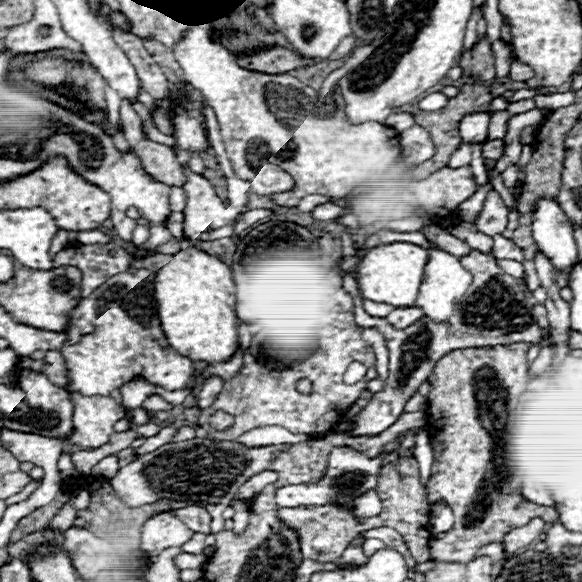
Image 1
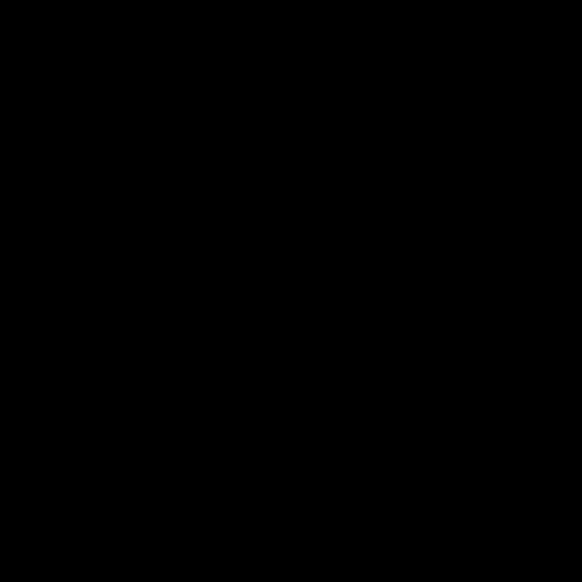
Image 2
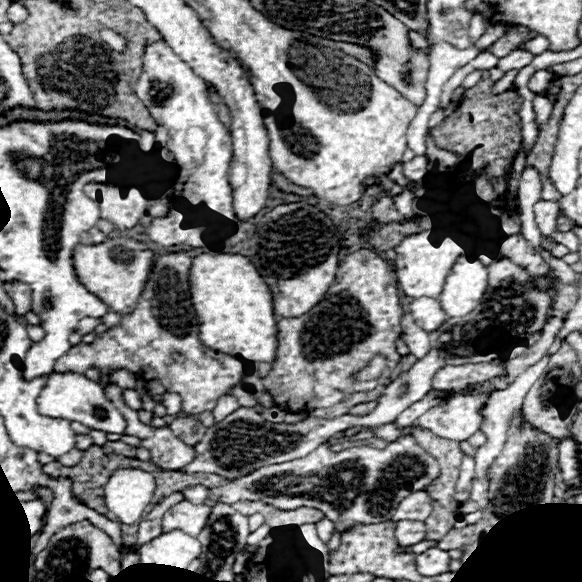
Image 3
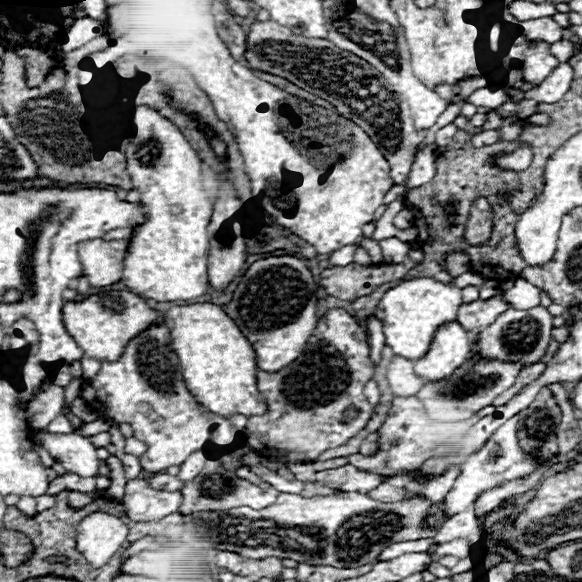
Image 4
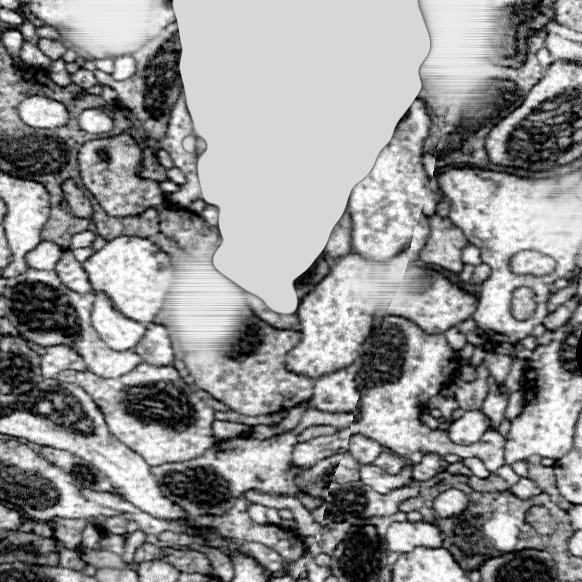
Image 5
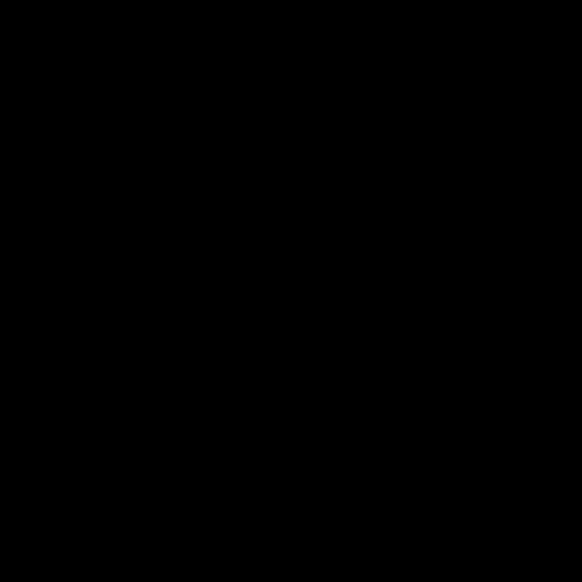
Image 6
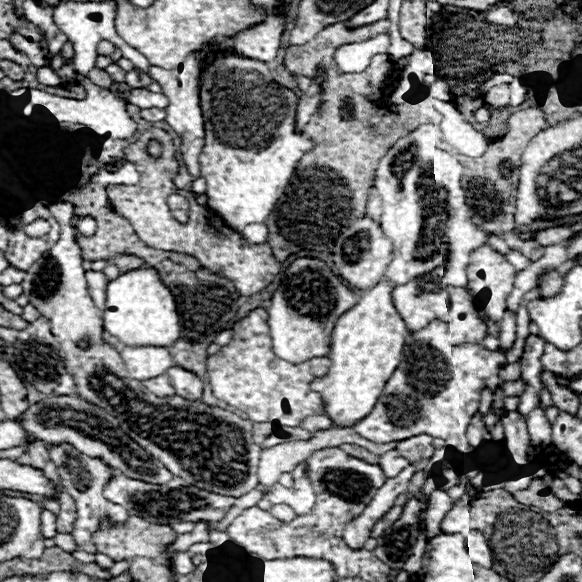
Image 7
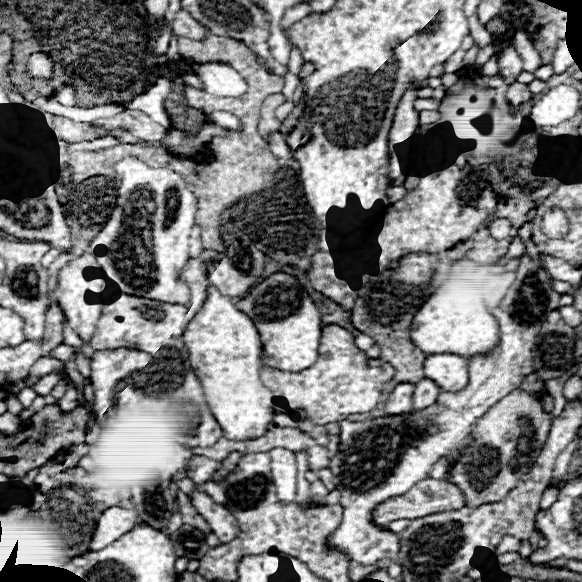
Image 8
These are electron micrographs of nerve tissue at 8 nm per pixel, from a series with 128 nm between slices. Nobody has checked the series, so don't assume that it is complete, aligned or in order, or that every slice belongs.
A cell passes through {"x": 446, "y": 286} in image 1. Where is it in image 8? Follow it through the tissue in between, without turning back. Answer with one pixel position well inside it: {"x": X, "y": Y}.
{"x": 450, "y": 372}

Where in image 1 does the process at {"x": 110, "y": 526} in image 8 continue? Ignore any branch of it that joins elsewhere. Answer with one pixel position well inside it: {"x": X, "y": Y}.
{"x": 166, "y": 530}

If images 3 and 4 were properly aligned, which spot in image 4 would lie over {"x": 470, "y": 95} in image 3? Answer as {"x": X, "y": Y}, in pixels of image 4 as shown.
{"x": 451, "y": 146}

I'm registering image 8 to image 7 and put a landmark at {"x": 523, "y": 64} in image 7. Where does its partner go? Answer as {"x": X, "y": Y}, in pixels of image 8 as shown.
{"x": 50, "y": 63}

